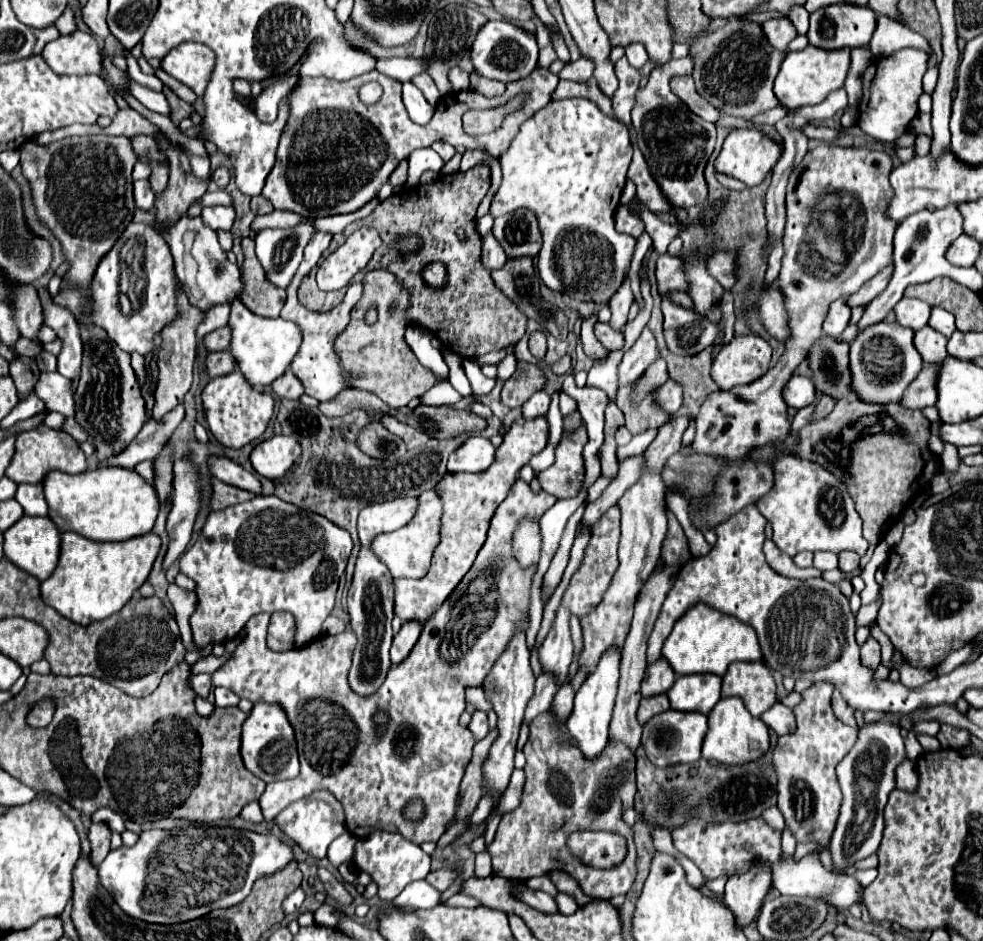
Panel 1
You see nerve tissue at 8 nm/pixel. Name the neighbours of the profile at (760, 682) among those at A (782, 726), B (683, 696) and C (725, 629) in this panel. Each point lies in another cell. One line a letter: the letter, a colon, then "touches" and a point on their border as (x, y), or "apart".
A: touches (766, 709)
B: touches (720, 687)
C: touches (740, 660)

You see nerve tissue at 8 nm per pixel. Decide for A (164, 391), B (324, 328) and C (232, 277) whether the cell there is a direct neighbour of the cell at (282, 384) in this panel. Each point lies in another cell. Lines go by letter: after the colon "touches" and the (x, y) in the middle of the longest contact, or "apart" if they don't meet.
A: apart
B: touches (297, 379)
C: apart

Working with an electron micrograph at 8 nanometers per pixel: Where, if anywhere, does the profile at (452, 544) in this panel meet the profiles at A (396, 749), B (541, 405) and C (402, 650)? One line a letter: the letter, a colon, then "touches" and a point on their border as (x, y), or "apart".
A: touches (476, 555)
B: touches (534, 417)
C: touches (413, 621)

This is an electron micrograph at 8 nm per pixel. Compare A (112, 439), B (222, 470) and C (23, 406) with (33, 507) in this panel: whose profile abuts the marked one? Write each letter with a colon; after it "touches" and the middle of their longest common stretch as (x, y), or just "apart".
A: apart
B: apart
C: apart

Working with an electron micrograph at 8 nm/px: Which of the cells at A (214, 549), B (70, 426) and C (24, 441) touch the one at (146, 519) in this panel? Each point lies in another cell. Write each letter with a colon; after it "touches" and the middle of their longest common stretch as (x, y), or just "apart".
A: apart
B: apart
C: touches (62, 471)

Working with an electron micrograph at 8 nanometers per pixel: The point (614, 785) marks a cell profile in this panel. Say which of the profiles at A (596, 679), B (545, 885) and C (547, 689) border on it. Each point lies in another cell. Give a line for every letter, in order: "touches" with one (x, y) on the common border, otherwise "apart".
A: touches (584, 755)
B: touches (535, 876)
C: touches (538, 715)

